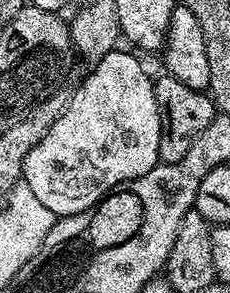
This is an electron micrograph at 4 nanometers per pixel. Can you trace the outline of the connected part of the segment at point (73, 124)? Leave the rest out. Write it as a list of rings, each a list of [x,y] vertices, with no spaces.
[[[118,48],[107,52],[103,60],[92,63],[89,75],[77,86],[77,91],[69,94],[65,110],[51,124],[47,136],[31,148],[25,161],[24,185],[35,192],[36,198],[46,208],[51,208],[54,216],[78,214],[92,210],[111,190],[119,184],[135,180],[159,164],[159,104],[155,104],[154,79],[149,78],[145,66],[136,58],[136,53]]]

